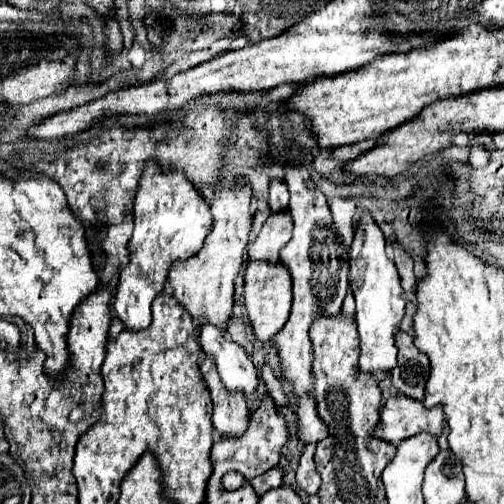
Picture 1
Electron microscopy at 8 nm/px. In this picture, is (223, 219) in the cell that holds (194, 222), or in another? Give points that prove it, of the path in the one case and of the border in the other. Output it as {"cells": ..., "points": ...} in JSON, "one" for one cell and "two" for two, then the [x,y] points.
{"cells":"two","points":[[184,261],[190,260],[194,255],[201,252],[202,247],[205,245],[206,237],[212,230],[213,213],[211,212],[210,203]]}

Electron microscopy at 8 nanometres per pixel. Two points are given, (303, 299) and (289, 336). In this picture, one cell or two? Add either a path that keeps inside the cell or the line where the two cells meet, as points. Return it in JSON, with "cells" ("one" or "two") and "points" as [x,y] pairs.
{"cells":"one","points":[[288,335]]}

